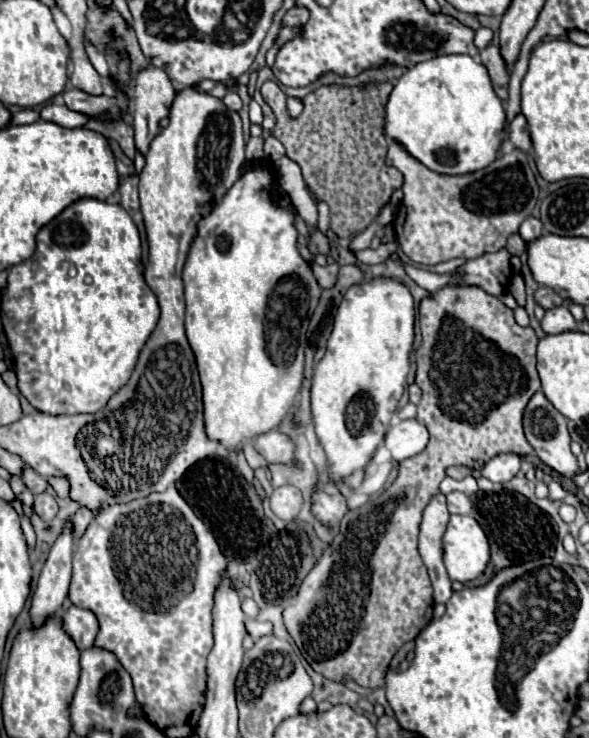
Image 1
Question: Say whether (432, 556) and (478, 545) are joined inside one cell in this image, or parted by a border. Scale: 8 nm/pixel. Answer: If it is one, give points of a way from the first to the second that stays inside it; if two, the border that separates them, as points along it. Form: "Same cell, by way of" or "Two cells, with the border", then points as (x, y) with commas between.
Two cells, with the border (451, 515), (449, 517), (449, 522), (441, 541), (441, 551), (443, 551), (444, 566), (446, 567), (448, 576), (453, 581)

